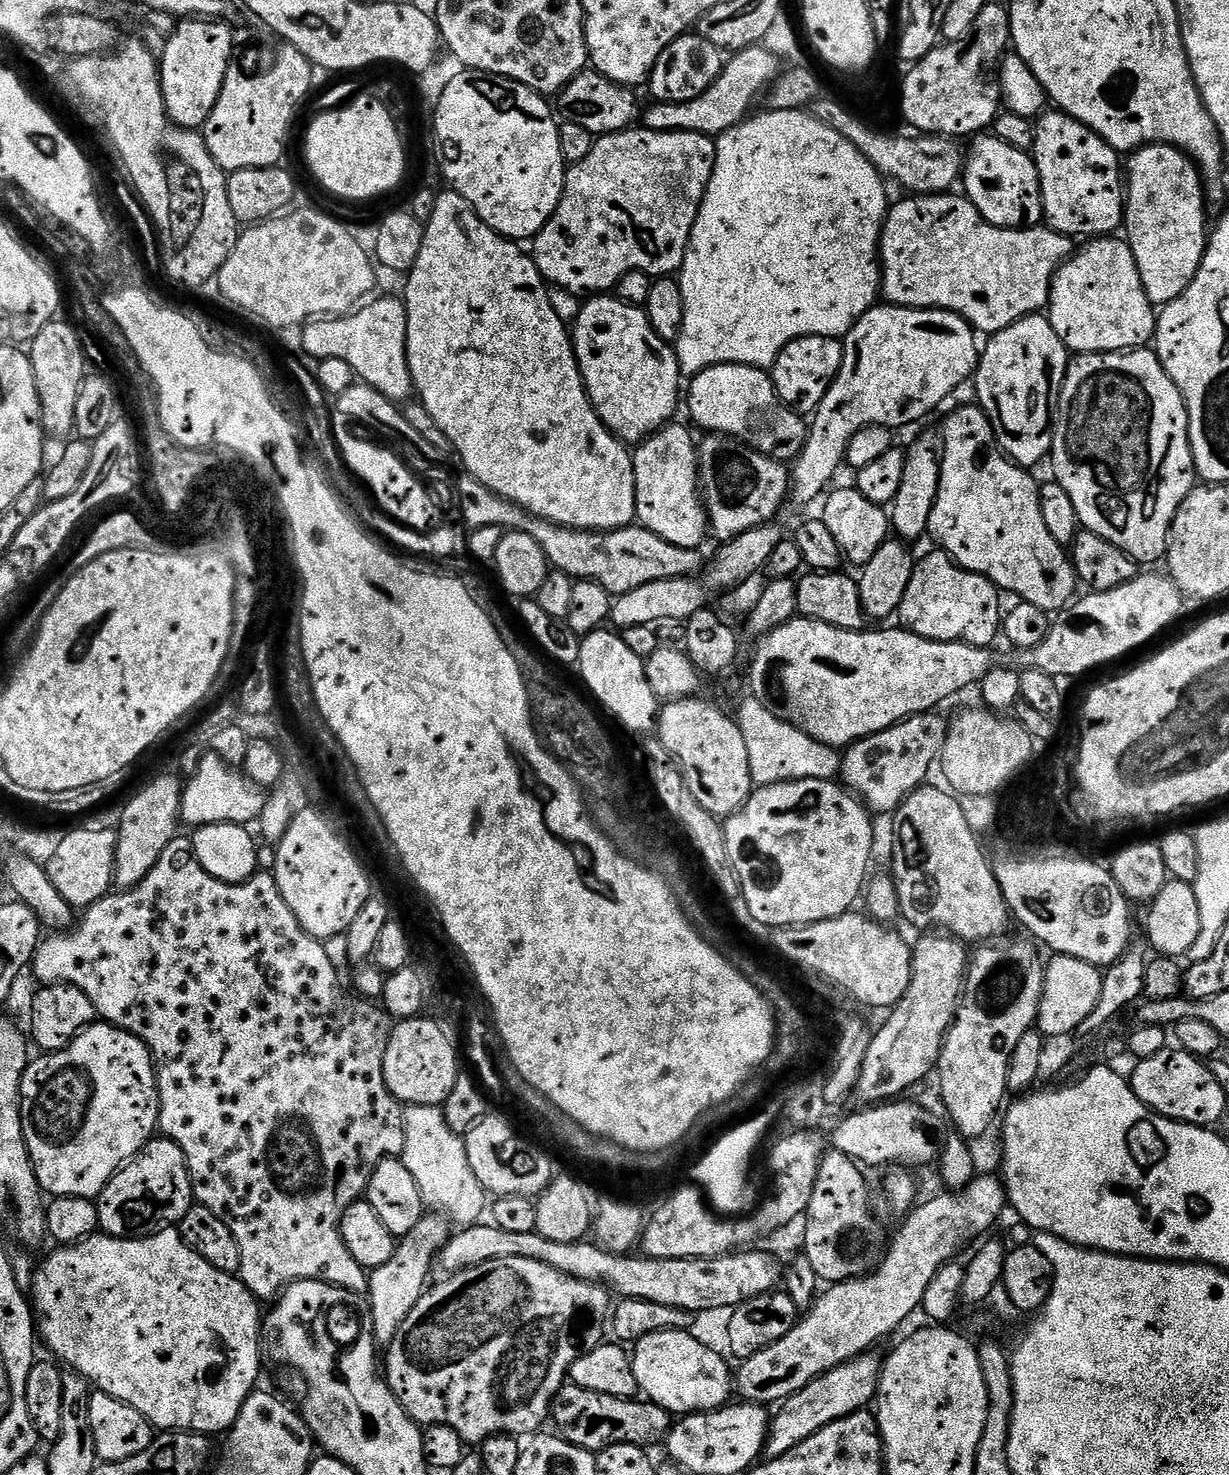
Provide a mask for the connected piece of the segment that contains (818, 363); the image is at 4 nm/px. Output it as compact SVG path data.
M807 336L790 342L778 354L775 364L770 369L770 375L776 393L788 408L801 414L815 413L816 407L830 390L844 357L843 343L837 338L825 336Z

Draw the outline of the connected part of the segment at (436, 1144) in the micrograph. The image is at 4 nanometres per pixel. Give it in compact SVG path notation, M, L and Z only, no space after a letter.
M409 1104L404 1108L404 1150L402 1159L406 1170L414 1174L418 1190L425 1205L443 1214L453 1225L471 1226L485 1215L486 1193L482 1182L470 1170L470 1158L466 1154L464 1136L450 1130L443 1107Z

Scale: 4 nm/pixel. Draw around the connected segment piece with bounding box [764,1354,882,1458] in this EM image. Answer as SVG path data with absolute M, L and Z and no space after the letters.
M872 1354L856 1356L834 1370L814 1378L812 1383L802 1386L802 1390L798 1390L779 1405L780 1416L771 1417L764 1456L775 1458L786 1454L789 1448L798 1446L830 1422L838 1422L844 1416L867 1409L870 1402L875 1401L881 1367L881 1361L876 1361Z

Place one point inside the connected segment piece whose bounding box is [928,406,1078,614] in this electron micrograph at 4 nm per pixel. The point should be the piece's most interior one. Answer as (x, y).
(987, 517)

